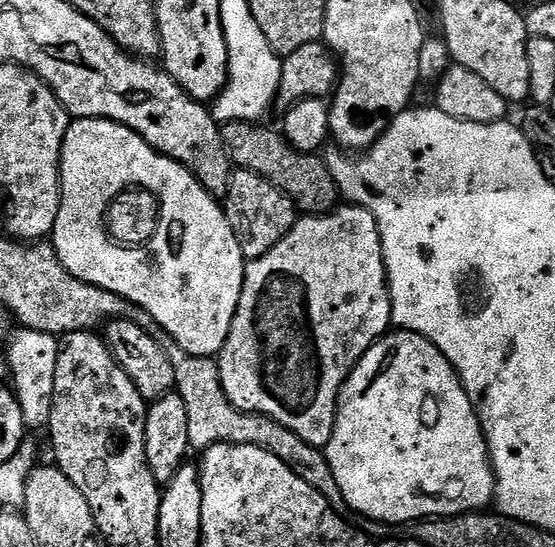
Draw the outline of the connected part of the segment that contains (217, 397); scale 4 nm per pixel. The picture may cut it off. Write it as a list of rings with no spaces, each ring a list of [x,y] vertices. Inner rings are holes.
[[[197,357],[192,365],[177,363],[174,367],[176,380],[175,392],[182,395],[186,402],[186,415],[189,417],[190,446],[193,450],[203,451],[218,443],[231,445],[253,445],[268,449],[270,455],[278,455],[282,463],[286,463],[298,475],[298,479],[306,479],[314,491],[318,491],[330,503],[330,507],[337,511],[345,508],[344,496],[334,479],[334,471],[330,471],[327,456],[317,446],[306,443],[290,427],[282,427],[274,419],[261,413],[243,413],[234,407],[232,398],[224,389],[220,378],[220,366],[213,358]]]

